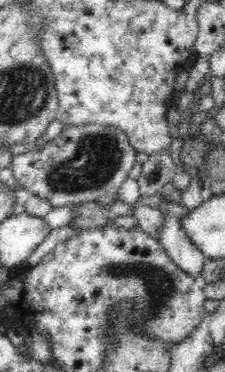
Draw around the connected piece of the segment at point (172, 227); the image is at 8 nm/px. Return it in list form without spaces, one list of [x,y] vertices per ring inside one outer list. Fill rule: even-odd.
[[[165,214],[163,217],[165,220],[158,233],[157,241],[182,271],[200,280],[200,272],[207,257],[188,238],[178,217]]]

